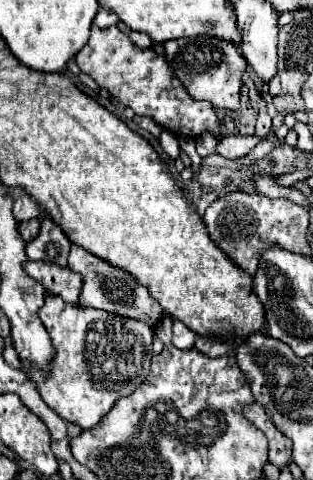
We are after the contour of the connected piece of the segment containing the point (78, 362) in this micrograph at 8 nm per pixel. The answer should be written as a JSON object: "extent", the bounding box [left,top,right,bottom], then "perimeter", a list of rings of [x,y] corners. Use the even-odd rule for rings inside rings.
{"extent":[29,293,155,429],"perimeter":[[[49,293],[39,317],[51,335],[57,355],[49,377],[41,373],[31,373],[29,377],[37,383],[43,401],[67,423],[93,429],[121,397],[131,395],[147,379],[155,339],[147,323],[99,309],[67,305],[61,297]]]}

